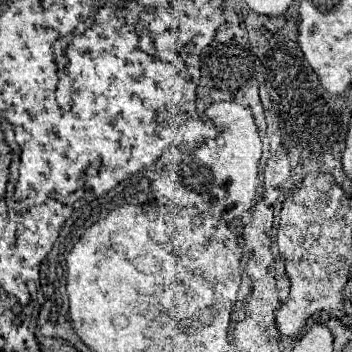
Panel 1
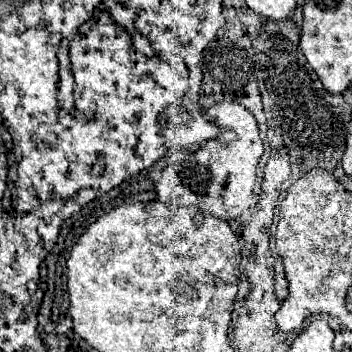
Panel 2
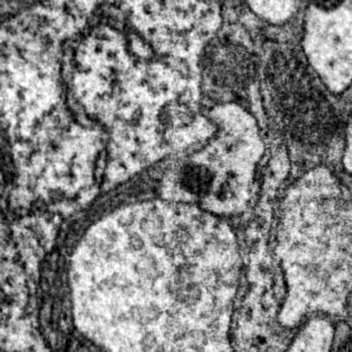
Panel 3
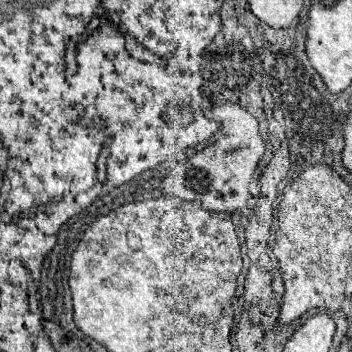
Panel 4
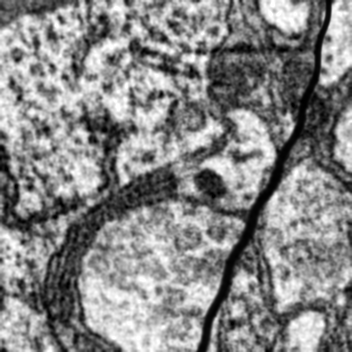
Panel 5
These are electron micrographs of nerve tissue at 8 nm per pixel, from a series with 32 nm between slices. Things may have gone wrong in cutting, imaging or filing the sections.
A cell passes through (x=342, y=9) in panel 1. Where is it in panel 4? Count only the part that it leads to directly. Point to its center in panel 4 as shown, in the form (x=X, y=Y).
(x=349, y=23)

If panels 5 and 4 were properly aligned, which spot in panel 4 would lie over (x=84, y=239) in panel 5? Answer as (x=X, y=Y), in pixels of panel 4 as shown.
(x=76, y=237)

